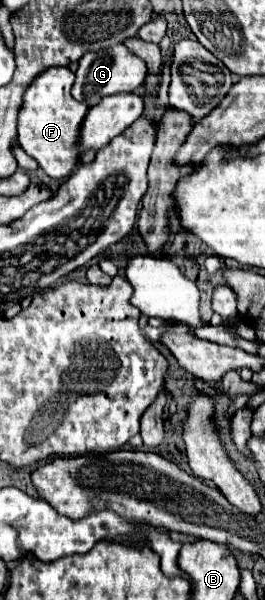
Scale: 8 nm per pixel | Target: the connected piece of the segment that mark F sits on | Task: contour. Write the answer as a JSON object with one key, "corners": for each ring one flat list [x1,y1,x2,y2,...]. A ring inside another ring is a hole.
{"corners":[[53,67,41,73,25,91,25,103,19,111,19,143,23,151,33,157,39,167,53,179,65,179,79,163,77,141,81,123,89,107,71,97,75,75,67,67]]}

